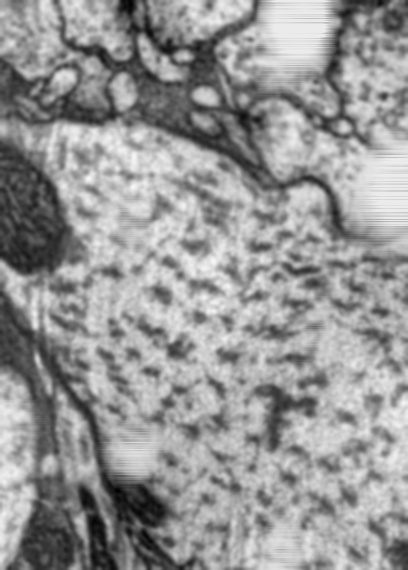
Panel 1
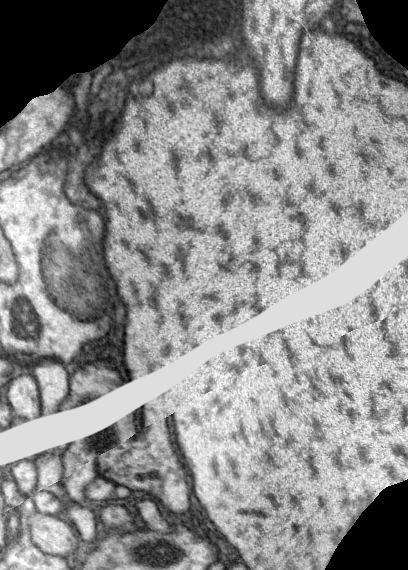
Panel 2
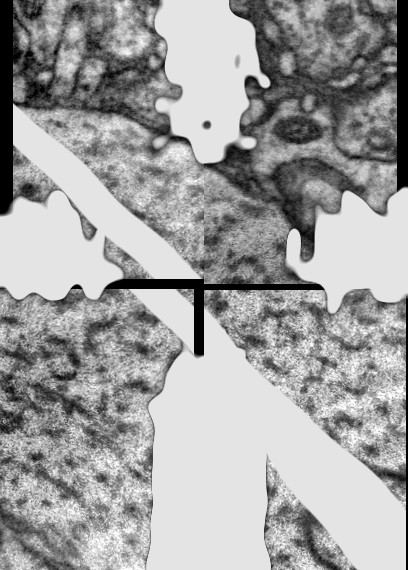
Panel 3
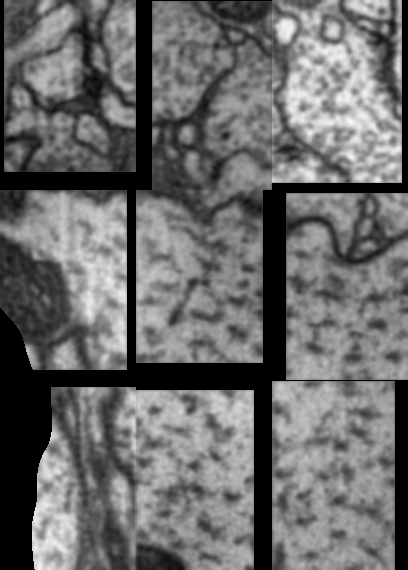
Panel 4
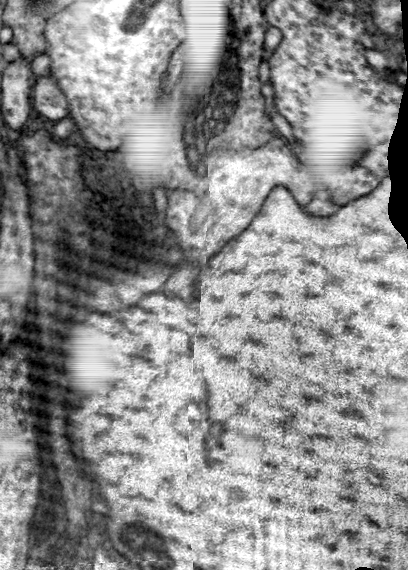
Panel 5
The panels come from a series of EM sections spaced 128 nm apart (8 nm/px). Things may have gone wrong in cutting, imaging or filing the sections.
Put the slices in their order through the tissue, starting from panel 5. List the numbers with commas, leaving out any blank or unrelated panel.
5, 4, 1, 3, 2

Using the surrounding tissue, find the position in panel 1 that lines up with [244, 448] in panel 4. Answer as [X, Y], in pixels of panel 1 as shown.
[230, 388]

